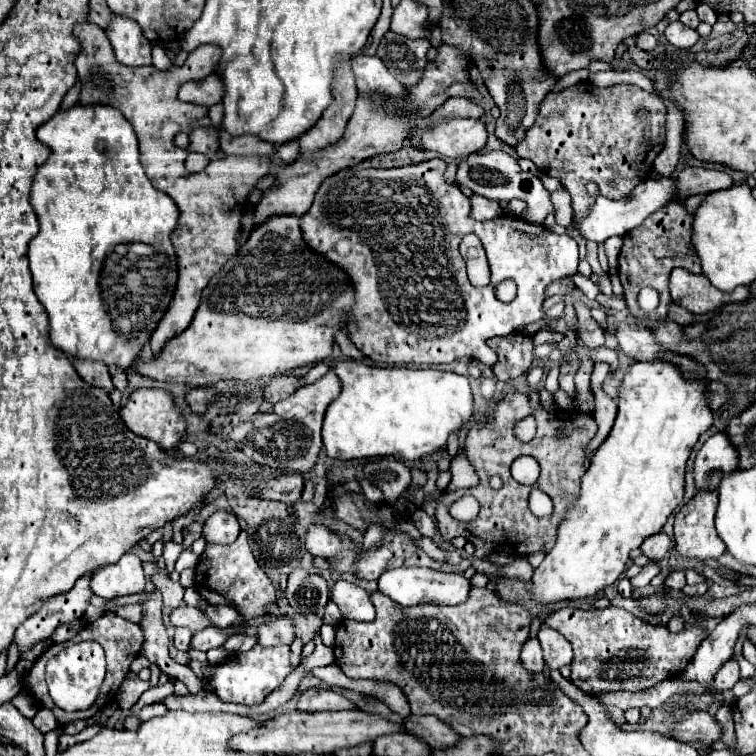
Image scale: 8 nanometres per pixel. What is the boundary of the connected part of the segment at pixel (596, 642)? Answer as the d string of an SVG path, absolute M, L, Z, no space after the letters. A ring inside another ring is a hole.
M608 606L604 610L560 608L550 616L550 626L560 630L574 646L572 682L590 696L600 692L642 692L674 674L682 674L698 646L706 638L702 624L692 624L680 632L670 632L666 626L650 624L624 608Z

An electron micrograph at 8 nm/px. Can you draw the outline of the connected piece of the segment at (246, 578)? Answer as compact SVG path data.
M240 532L238 540L228 546L220 544L208 544L204 554L200 556L200 564L196 570L196 584L200 596L208 604L230 604L234 606L242 618L250 620L256 616L262 616L264 604L276 602L276 590L270 582L270 578L264 574L264 570L258 566L248 540L246 532Z

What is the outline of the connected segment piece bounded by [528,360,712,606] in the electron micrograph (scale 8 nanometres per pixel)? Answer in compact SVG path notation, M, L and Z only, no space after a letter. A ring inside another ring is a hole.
M634 362L628 368L620 384L620 404L612 432L592 454L590 468L582 476L580 494L574 504L566 508L566 516L558 524L558 540L542 564L534 568L532 580L528 582L528 592L538 606L576 598L596 598L626 570L630 552L640 548L648 536L662 530L668 516L682 502L688 456L700 434L712 426L712 410L706 406L704 390L706 380L686 380L680 370L668 362Z

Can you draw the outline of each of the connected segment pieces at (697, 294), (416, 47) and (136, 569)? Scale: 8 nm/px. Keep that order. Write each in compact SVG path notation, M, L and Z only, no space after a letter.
M674 268L670 274L672 300L690 310L692 314L708 314L730 302L742 302L750 296L750 290L738 286L734 292L720 292L702 274L692 274L684 268Z
M388 30L378 44L376 56L386 64L390 74L398 78L398 82L402 82L404 86L416 86L428 64L426 60L428 50L430 50L428 40L424 38L410 40L406 36Z
M126 552L116 564L108 564L92 574L92 592L106 600L142 592L144 586L142 560L132 552Z

